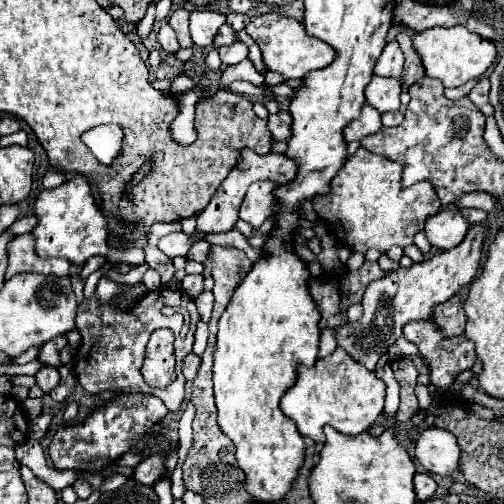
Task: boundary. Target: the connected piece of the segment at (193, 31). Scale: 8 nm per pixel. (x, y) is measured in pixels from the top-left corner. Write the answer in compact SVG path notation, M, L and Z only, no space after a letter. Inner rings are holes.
M194 10L190 12L190 36L196 46L212 46L214 32L226 22L226 16L210 10Z

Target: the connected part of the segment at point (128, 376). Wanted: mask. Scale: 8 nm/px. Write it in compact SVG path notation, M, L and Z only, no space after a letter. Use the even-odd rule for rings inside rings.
M158 288L154 292L148 292L144 296L144 300L140 300L134 308L130 308L128 312L118 312L112 308L112 302L100 304L94 296L90 300L82 300L78 304L78 316L76 316L76 328L82 334L82 346L76 352L74 358L74 372L78 382L82 384L82 388L86 392L98 394L104 390L112 390L112 392L122 392L122 394L130 394L130 392L144 392L144 394L154 394L158 396L166 408L170 412L176 412L184 400L184 376L180 372L180 364L184 360L184 356L192 350L194 344L194 330L196 324L200 320L200 314L196 310L196 304L192 302L192 298L188 294L184 294L182 290L170 290L170 288ZM164 306L184 306L190 312L190 330L186 340L180 337L174 341L174 354L176 359L176 380L166 388L166 390L156 390L152 386L148 386L140 374L142 368L142 352L144 352L144 344L150 338L150 332L156 328L166 326L166 318L160 314L160 310Z

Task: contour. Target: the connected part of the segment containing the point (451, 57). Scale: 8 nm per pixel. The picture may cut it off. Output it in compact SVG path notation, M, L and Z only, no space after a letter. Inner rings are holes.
M434 26L428 30L416 32L412 36L412 46L422 60L426 74L440 80L444 88L456 88L456 86L466 84L472 78L482 76L496 60L494 44L490 40L480 38L478 34L468 32L462 26L452 26L452 28Z

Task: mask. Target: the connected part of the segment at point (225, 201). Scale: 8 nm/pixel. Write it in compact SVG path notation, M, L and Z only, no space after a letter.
M242 148L238 152L238 160L234 164L234 168L230 170L230 174L222 180L222 184L216 188L216 192L212 194L208 206L196 216L198 224L196 228L204 234L210 234L210 232L228 232L234 228L236 220L238 220L238 204L242 202L242 196L246 194L248 186L256 180L274 180L276 184L282 184L282 182L290 182L294 178L294 172L296 172L296 164L294 160L286 158L284 154L274 154L274 152L268 152L268 154L256 154L252 152L250 148Z

